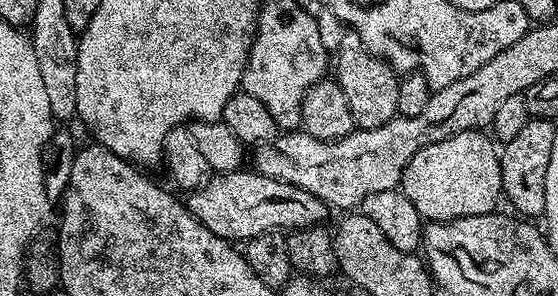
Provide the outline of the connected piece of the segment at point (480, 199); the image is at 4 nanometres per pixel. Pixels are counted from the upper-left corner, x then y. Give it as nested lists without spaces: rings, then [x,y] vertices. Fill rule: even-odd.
[[[466,130],[457,132],[457,136],[449,136],[445,140],[437,140],[437,144],[429,144],[409,160],[407,167],[403,169],[401,189],[403,195],[411,201],[413,208],[427,222],[448,222],[465,216],[481,216],[490,214],[501,202],[503,194],[503,181],[501,180],[501,168],[499,167],[500,151],[496,143],[481,130]]]

